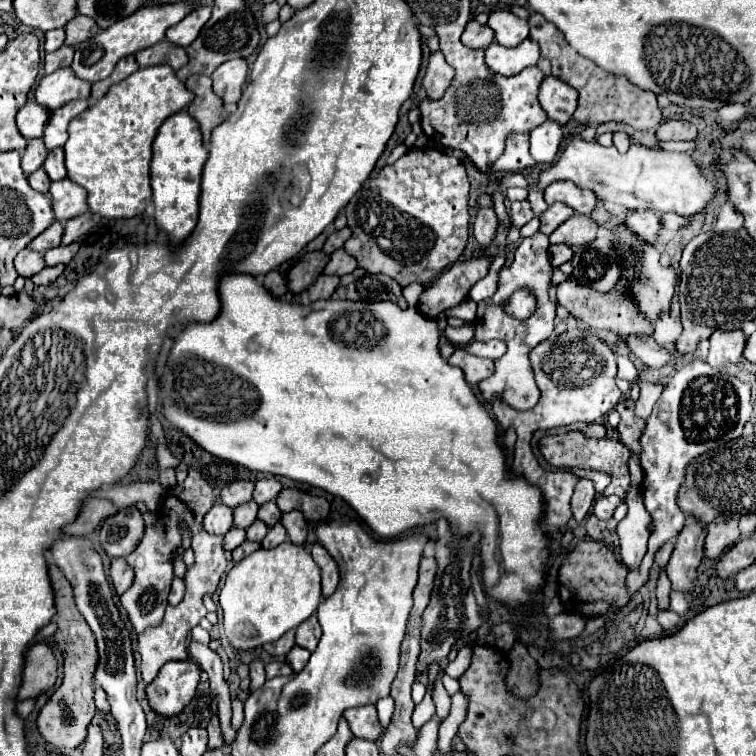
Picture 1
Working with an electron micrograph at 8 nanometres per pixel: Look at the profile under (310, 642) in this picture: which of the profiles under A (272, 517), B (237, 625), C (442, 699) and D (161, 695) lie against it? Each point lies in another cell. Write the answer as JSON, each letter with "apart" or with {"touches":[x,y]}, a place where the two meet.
{"A":"apart","B":{"touches":[305,621]},"C":"apart","D":"apart"}

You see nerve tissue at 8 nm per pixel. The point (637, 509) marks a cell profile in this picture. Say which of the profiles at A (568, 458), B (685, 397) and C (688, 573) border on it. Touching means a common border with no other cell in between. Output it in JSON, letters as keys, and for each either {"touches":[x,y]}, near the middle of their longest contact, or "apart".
{"A":{"touches":[627,494]},"B":{"touches":[644,504]},"C":"apart"}

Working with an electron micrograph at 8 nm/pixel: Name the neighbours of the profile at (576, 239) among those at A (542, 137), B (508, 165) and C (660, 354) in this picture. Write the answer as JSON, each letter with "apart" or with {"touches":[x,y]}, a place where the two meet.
{"A":"apart","B":"apart","C":"apart"}

